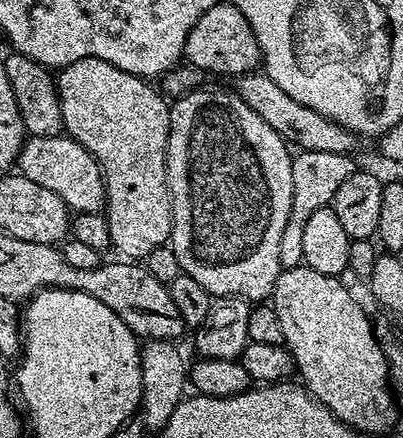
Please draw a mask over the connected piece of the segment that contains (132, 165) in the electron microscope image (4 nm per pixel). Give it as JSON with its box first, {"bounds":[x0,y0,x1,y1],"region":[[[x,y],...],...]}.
{"bounds":[57,57,171,259],"region":[[[92,57],[63,66],[58,70],[57,84],[66,135],[87,148],[103,172],[111,249],[127,259],[146,259],[149,251],[157,251],[157,247],[171,240],[171,189],[167,186],[167,140],[171,122],[168,98],[144,78],[121,71],[121,67],[113,67],[113,63],[105,63],[105,59]]]}

